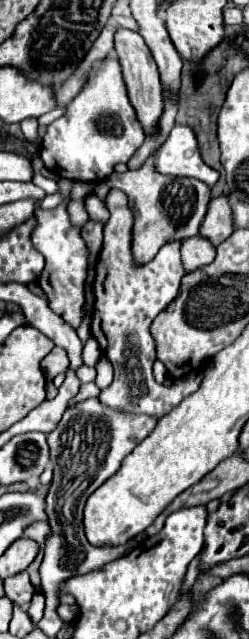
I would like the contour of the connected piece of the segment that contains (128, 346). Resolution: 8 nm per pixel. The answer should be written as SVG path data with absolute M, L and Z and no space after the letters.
M109 189L109 193L105 195L105 205L111 211L111 219L109 225L105 225L103 231L103 249L97 261L97 277L93 283L93 295L95 295L95 317L91 323L91 335L99 341L99 347L103 351L103 355L113 363L115 369L115 379L111 383L111 387L107 387L105 391L101 391L99 399L113 409L119 411L127 411L127 413L147 413L147 415L155 415L155 417L163 417L167 415L175 405L179 405L187 395L191 395L193 391L197 391L201 379L203 379L203 371L199 371L197 375L185 375L181 379L175 379L171 385L159 385L153 379L153 363L157 359L155 353L155 339L151 337L151 323L153 319L177 297L179 293L179 285L183 275L187 273L183 263L181 263L181 241L173 241L167 243L149 263L137 265L133 263L133 255L131 255L131 231L133 231L133 213L127 205L127 195L119 189Z

